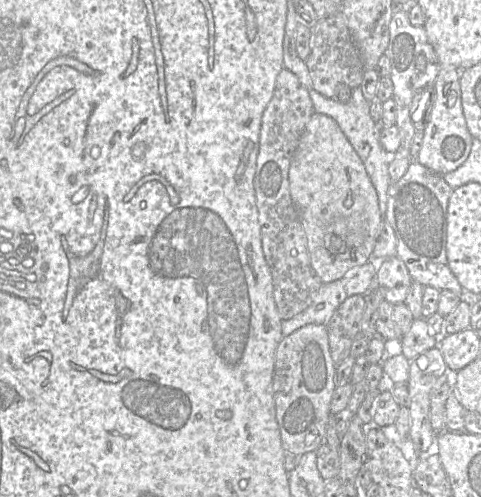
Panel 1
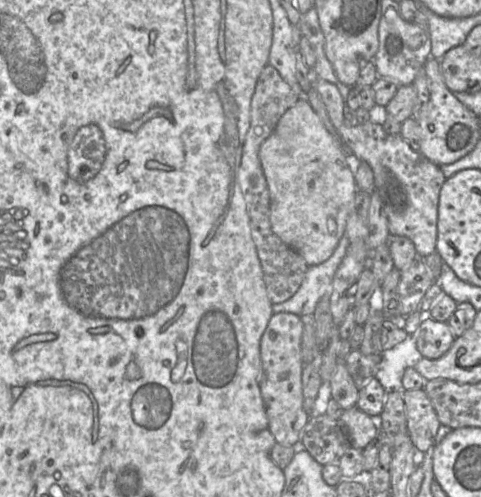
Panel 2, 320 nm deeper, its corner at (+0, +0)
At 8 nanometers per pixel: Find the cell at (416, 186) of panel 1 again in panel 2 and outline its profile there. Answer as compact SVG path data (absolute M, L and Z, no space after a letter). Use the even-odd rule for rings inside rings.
M314 72L312 87L319 93L329 119L343 144L357 159L366 162L374 175L375 189L384 202L390 235L409 238L419 257L436 251L440 189L446 178L440 166L414 151L400 135L390 135L377 123L356 124L343 118L343 100L335 85Z

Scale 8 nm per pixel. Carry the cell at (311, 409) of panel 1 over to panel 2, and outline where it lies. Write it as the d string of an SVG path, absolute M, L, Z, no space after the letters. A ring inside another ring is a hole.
M290 312L273 313L260 341L261 394L270 432L275 441L284 446L293 446L302 440L303 429L310 418L303 406L303 330L304 322L298 315Z

